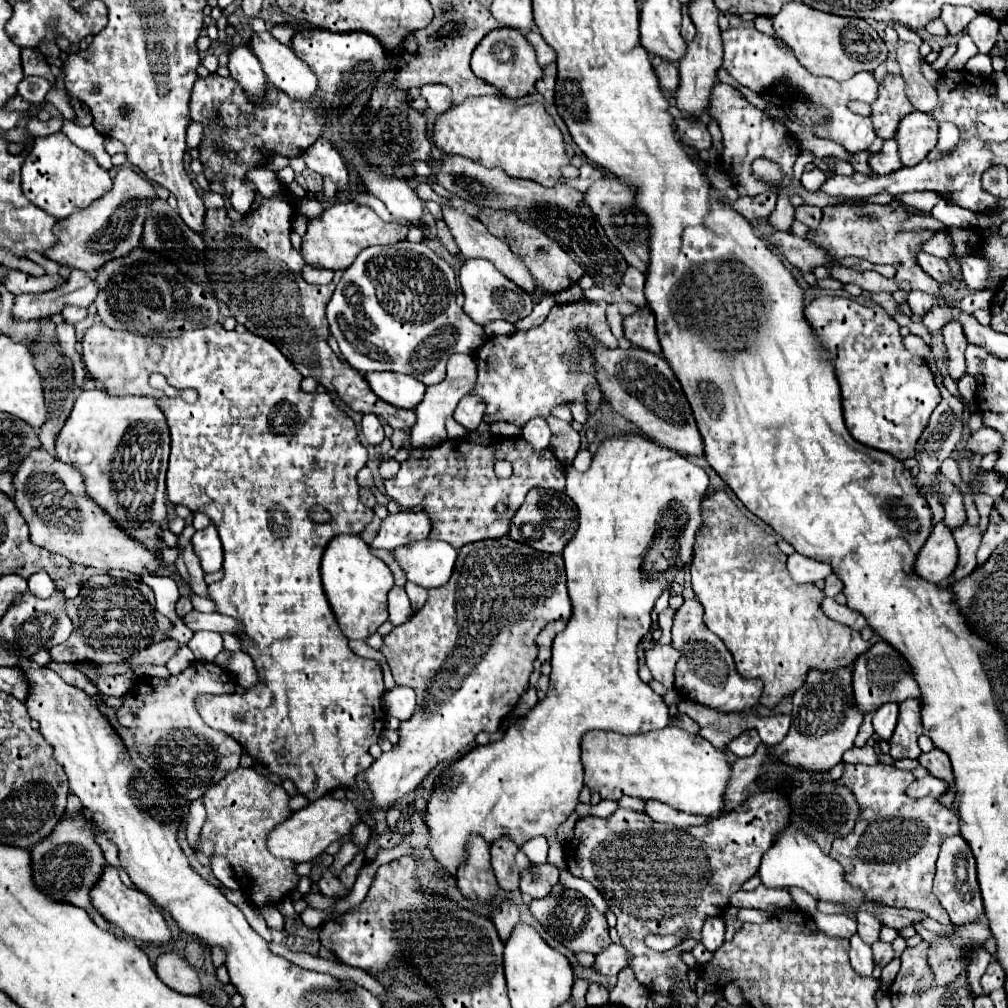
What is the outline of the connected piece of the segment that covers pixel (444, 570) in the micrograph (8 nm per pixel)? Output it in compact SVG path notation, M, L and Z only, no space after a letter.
M426 538L394 550L394 556L410 582L422 588L438 588L452 576L458 552L448 542Z

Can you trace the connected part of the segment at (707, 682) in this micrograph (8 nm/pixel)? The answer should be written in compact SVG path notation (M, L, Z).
M696 598L684 600L684 604L678 608L674 616L672 646L682 652L682 658L678 660L676 668L674 688L678 690L680 698L698 702L708 708L716 708L720 712L740 712L750 706L756 706L760 702L762 682L758 678L746 680L738 674L734 658L728 652L726 644L722 642L722 638L718 638L714 632L708 630L702 616L704 608Z

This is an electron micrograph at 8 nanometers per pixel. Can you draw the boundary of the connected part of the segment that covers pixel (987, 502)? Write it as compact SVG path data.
M976 496L976 508L978 508L978 514L980 514L979 528L982 534L989 525L988 514L990 514L992 506L994 506L994 500L990 496Z

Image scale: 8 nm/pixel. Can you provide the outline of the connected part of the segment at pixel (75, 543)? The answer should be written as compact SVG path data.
M30 450L14 474L14 502L30 528L30 540L60 554L76 564L86 564L98 570L128 570L142 576L146 568L150 574L158 570L158 560L124 530L120 530L108 514L104 514L84 492L82 474L50 456L46 450Z

